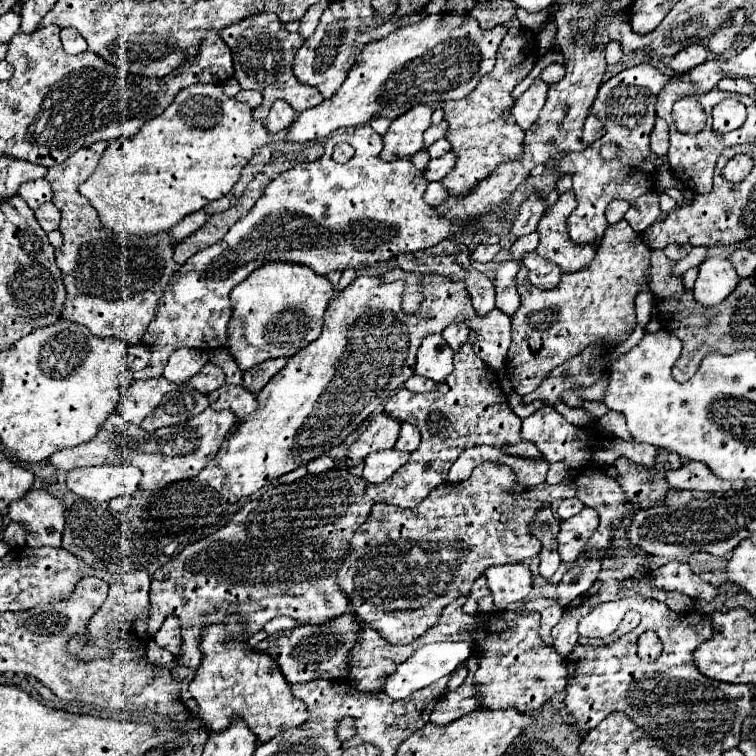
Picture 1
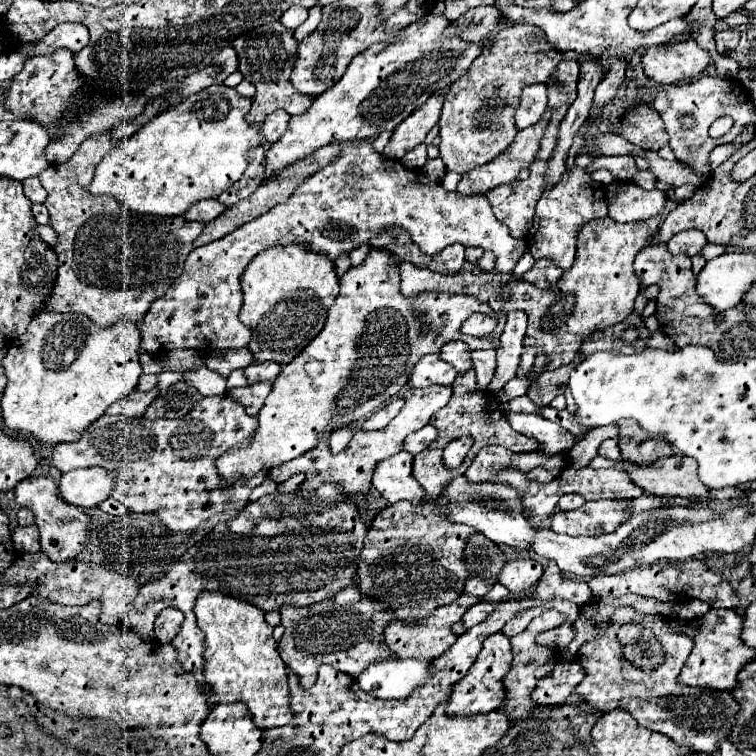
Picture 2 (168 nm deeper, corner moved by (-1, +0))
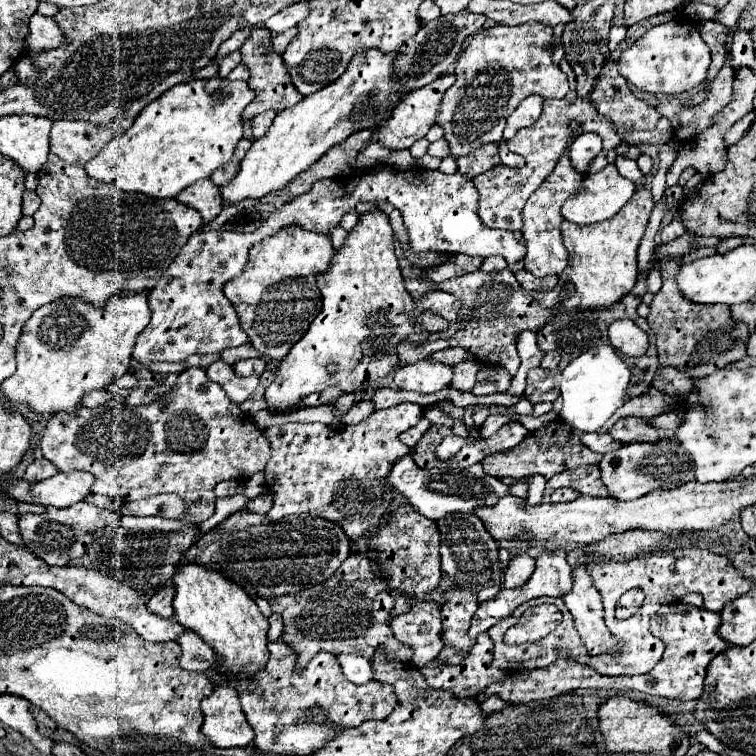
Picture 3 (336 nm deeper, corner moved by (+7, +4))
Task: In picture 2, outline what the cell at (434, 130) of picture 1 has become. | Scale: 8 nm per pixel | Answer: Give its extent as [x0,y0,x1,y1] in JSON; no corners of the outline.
[401,143,427,169]

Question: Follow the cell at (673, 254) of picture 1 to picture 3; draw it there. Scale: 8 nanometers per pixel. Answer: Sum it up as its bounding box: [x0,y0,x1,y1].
[661,219,685,243]

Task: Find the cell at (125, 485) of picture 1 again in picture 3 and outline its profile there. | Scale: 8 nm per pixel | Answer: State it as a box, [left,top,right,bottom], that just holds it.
[5,471,95,507]

